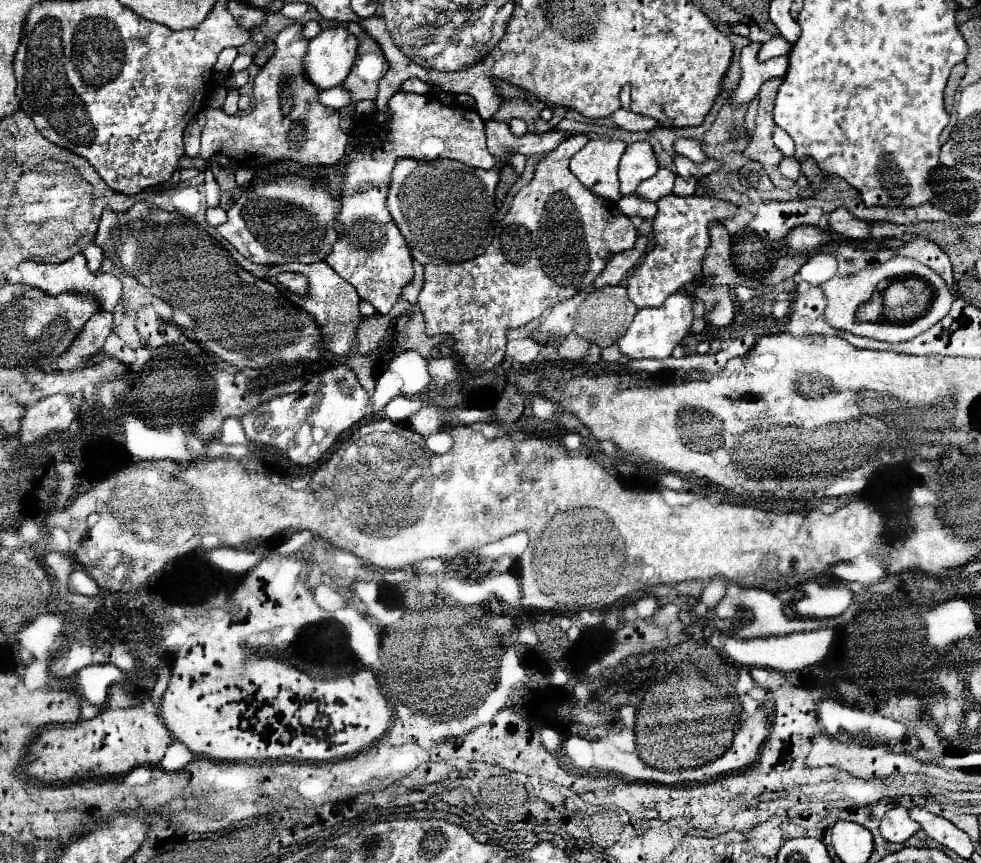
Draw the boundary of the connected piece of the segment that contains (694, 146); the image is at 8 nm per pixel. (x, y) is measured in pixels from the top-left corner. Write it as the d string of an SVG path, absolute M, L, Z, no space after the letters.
M679 138L675 142L675 152L681 154L681 156L685 156L685 158L689 158L689 160L693 160L693 162L697 162L697 164L701 164L701 162L707 160L705 154L703 154L703 150L701 150L701 142L693 140L693 138Z

